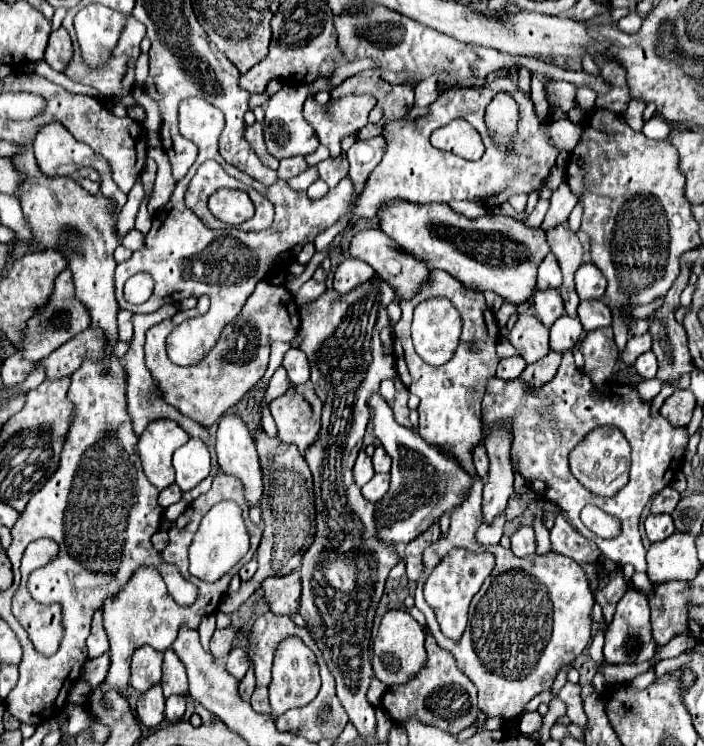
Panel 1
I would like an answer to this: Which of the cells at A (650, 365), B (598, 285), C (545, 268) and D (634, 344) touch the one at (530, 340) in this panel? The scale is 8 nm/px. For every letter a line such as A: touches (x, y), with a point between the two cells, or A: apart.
A: apart
B: apart
C: apart
D: apart

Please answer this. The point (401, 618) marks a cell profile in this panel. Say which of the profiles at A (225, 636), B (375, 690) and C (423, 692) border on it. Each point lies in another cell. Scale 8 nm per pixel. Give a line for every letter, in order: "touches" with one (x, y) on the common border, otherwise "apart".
A: apart
B: touches (381, 681)
C: touches (419, 672)

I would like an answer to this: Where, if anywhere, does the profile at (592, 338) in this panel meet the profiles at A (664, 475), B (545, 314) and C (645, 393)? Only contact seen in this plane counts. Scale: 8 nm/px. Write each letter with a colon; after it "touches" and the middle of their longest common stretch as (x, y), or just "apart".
A: touches (592, 380)
B: apart
C: apart

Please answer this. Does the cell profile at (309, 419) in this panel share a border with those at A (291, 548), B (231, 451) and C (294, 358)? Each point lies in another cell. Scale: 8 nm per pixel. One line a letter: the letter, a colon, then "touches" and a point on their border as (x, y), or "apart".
A: touches (290, 445)
B: apart
C: touches (300, 383)

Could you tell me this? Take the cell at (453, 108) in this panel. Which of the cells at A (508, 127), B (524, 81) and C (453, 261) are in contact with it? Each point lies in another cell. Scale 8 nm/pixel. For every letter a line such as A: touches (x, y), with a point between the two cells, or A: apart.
A: touches (517, 119)
B: touches (520, 90)
C: touches (413, 203)

